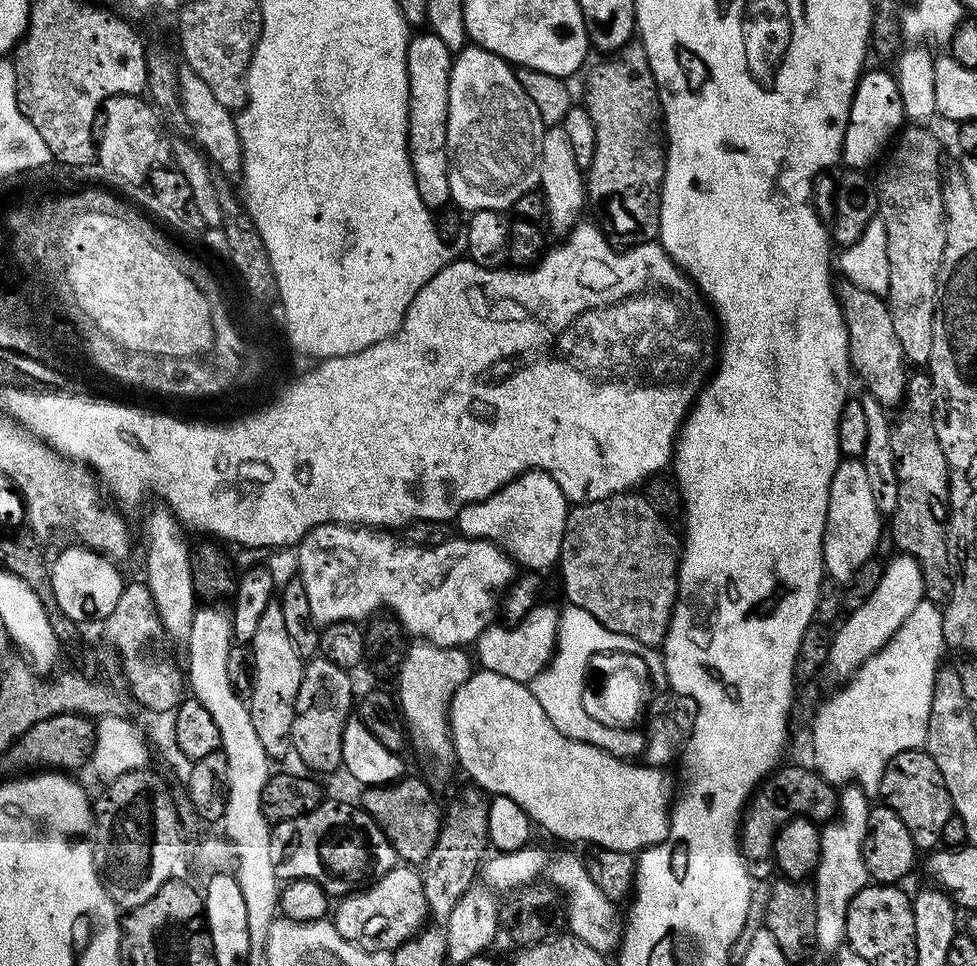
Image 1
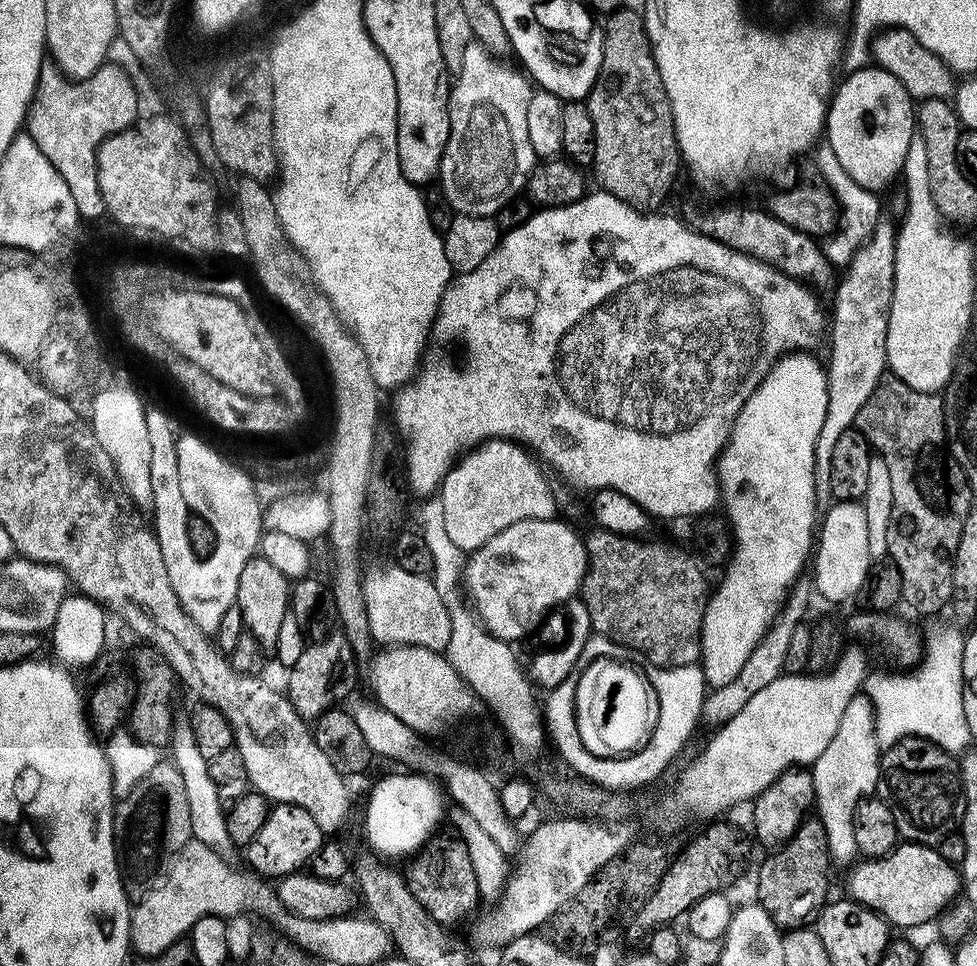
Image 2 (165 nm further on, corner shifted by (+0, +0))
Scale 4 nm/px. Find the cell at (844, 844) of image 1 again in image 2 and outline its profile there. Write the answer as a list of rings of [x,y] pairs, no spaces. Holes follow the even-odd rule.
[[[857,694],[842,715],[838,732],[810,768],[816,791],[814,808],[820,821],[826,826],[826,842],[837,865],[851,865],[857,859],[854,810],[860,800],[877,791],[880,783],[881,755],[882,745],[876,736],[876,711],[867,695]]]

